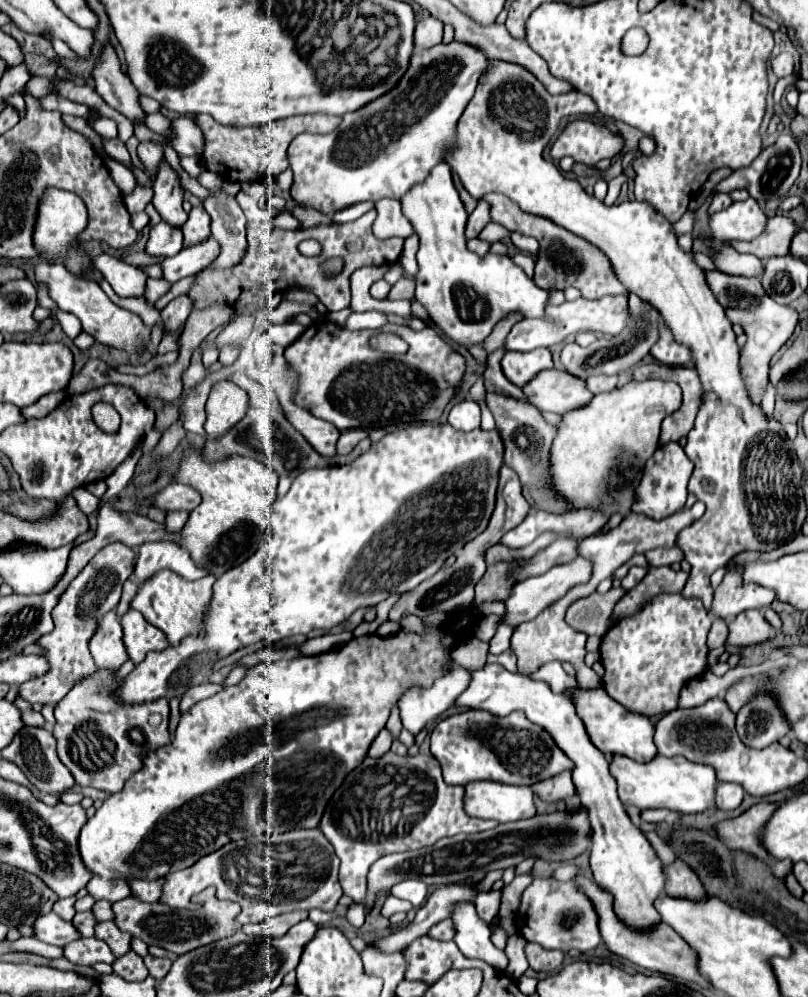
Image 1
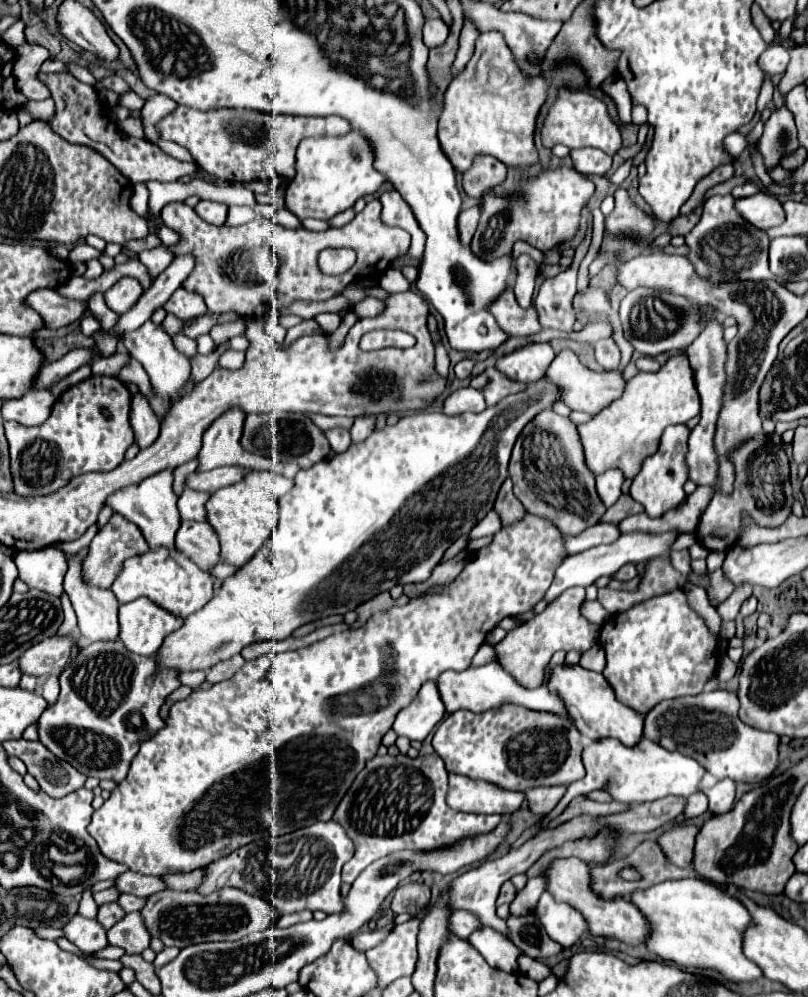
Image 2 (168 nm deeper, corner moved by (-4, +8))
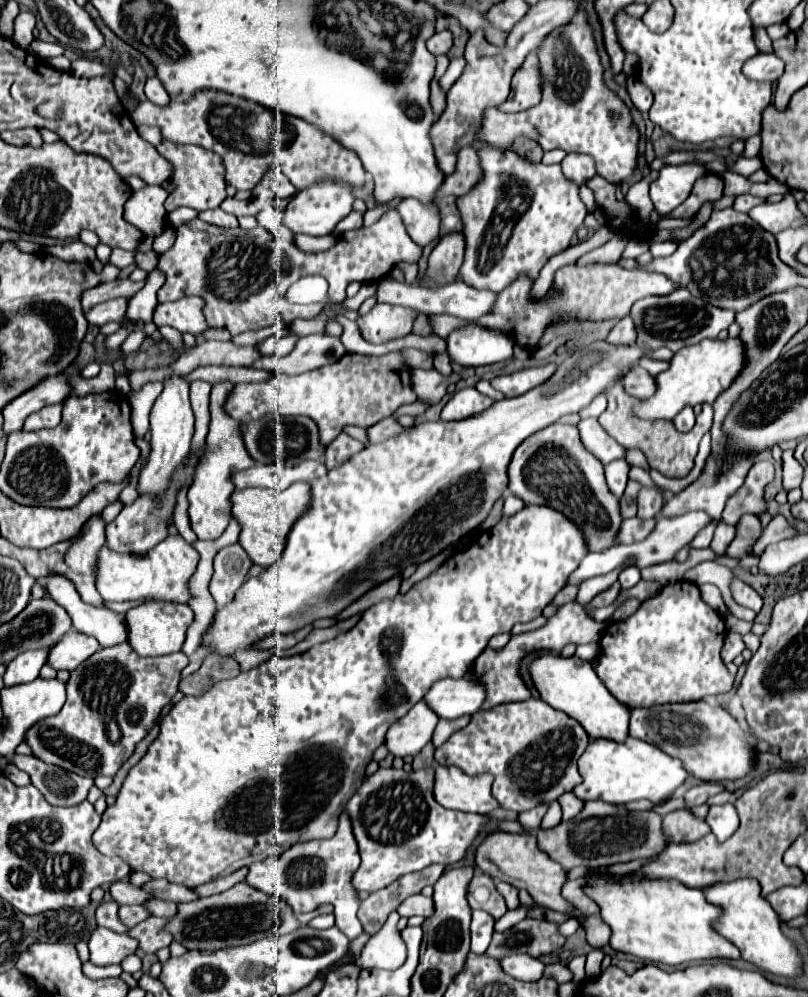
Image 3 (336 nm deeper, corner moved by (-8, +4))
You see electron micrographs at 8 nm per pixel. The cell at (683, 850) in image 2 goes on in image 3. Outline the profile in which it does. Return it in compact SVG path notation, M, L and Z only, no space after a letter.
M680 809L680 811L672 811L664 817L662 831L664 831L668 843L674 843L674 841L676 843L694 843L694 841L702 839L704 835L708 835L710 827L706 825L706 821L692 817L690 811Z

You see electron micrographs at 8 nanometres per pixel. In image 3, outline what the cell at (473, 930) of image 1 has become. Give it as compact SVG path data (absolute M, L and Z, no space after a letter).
M506 955L498 961L506 975L518 979L518 981L538 981L544 971L544 963L530 957L530 955Z

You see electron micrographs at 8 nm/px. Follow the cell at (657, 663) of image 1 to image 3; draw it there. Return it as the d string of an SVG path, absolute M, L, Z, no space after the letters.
M678 581L662 587L662 591L638 607L634 615L620 623L610 623L600 639L600 655L596 659L596 673L608 691L624 705L632 707L654 707L664 703L686 703L700 701L708 695L728 693L734 685L734 677L728 673L720 651L726 639L726 623L722 615L712 609L702 597L694 583Z

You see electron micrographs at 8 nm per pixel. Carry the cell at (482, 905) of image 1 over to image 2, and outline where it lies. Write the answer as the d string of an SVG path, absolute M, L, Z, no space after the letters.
M506 881L506 883L502 885L502 889L500 889L500 895L498 895L496 905L502 905L502 903L512 903L514 895L516 895L516 889L514 889L512 881Z

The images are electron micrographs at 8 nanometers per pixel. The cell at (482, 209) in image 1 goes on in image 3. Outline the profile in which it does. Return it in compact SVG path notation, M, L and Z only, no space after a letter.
M462 231L446 233L430 253L428 271L426 271L428 279L434 283L454 281L464 263L464 247L466 239Z

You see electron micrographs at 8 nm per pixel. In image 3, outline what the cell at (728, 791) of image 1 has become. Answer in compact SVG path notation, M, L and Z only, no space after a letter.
M728 801L726 805L712 805L706 823L718 841L726 841L738 829L738 813L734 809L734 803Z

